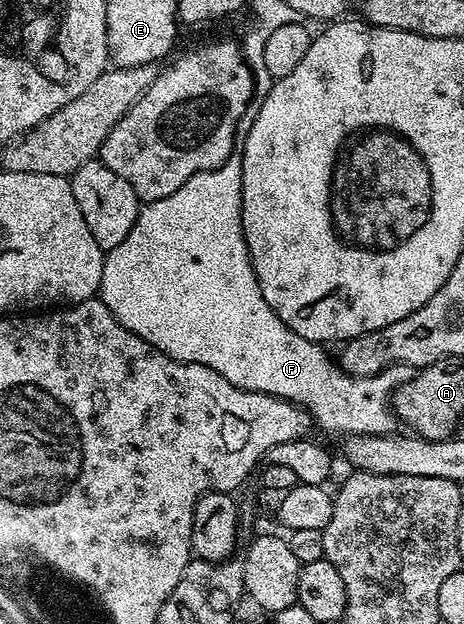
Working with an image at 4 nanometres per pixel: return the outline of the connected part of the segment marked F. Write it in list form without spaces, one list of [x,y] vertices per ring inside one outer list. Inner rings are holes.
[[[239,154],[231,155],[220,168],[193,174],[193,178],[189,178],[189,182],[185,182],[185,186],[181,186],[181,190],[169,194],[169,198],[144,203],[140,207],[137,222],[133,226],[133,230],[129,230],[125,242],[121,242],[121,246],[110,249],[104,255],[103,273],[101,274],[97,296],[105,306],[109,306],[113,318],[117,318],[117,322],[121,322],[121,326],[125,326],[125,330],[145,338],[145,342],[149,342],[169,358],[180,360],[186,364],[209,366],[220,372],[225,378],[229,378],[229,382],[233,382],[233,386],[237,386],[241,390],[269,394],[293,402],[301,408],[306,408],[318,427],[320,424],[325,431],[332,432],[333,435],[339,436],[338,438],[386,436],[394,433],[397,417],[391,406],[391,398],[399,389],[399,385],[409,382],[416,374],[416,369],[410,368],[407,364],[390,364],[384,372],[378,372],[375,376],[351,376],[348,372],[344,372],[332,357],[331,360],[327,357],[328,349],[324,345],[314,344],[309,342],[307,338],[301,338],[301,334],[289,330],[289,326],[285,326],[285,322],[281,322],[281,318],[277,318],[277,314],[273,314],[269,302],[265,302],[265,298],[261,294],[257,274],[251,265],[249,246],[243,237],[243,158]]]

